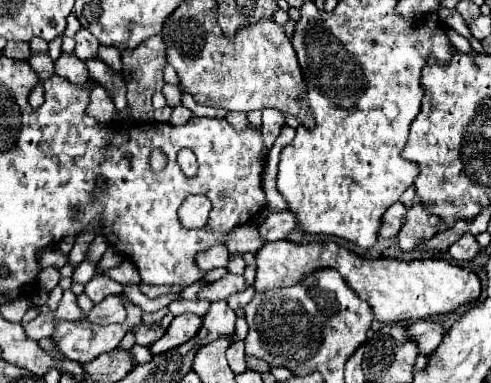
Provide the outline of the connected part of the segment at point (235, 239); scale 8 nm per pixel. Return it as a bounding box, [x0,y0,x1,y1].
[226,223,264,255]

